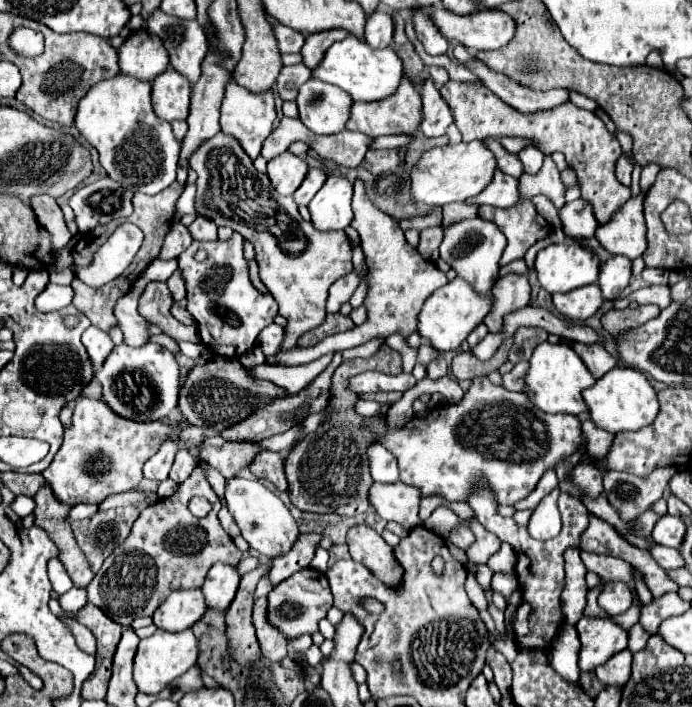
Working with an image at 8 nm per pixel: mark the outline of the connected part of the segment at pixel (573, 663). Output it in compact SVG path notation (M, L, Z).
M564 623L558 635L554 637L550 665L562 679L568 679L570 683L578 683L578 675L580 675L578 649L580 649L580 641L574 625Z

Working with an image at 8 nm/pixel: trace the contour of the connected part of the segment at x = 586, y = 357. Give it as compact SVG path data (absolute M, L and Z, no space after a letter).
M572 343L572 349L584 361L588 371L594 379L600 379L604 373L616 367L616 359L602 347L602 345L586 345L586 343Z

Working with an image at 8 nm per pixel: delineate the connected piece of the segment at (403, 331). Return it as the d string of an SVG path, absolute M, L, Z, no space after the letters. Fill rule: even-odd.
M360 181L354 183L354 197L352 197L352 209L354 209L354 219L352 227L358 231L364 251L364 263L368 267L368 295L366 295L366 309L368 309L368 319L364 325L344 331L332 337L326 337L314 347L308 349L290 349L290 353L276 354L278 365L302 365L310 363L326 353L332 353L336 349L344 351L350 347L358 347L374 337L390 337L394 333L400 333L404 339L408 339L416 331L416 315L422 309L422 303L442 285L448 283L448 277L444 271L440 271L434 263L428 263L422 259L416 249L412 249L404 237L404 231L400 229L398 221L382 213L378 207L374 207L366 193L364 185Z

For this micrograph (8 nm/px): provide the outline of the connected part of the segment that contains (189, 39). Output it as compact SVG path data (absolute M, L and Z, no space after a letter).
M160 9L148 17L146 29L158 35L170 53L170 65L182 73L190 85L200 77L200 61L206 55L208 39L196 21L164 15Z

